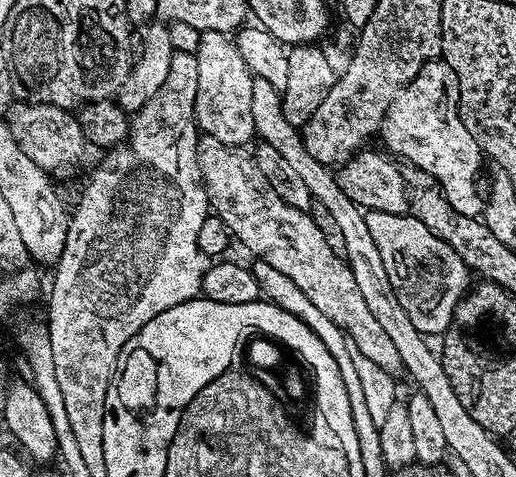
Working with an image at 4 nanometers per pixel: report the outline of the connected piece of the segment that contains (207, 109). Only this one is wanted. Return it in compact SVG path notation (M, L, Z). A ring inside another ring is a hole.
M202 30L200 45L196 50L198 62L198 94L196 102L199 111L221 132L221 137L232 142L248 142L257 135L254 116L254 86L252 71L242 62L235 43L220 31Z

